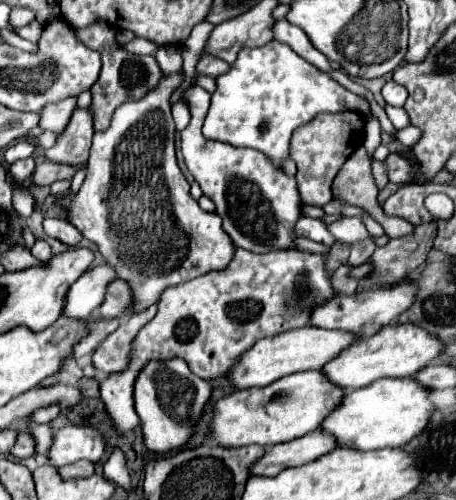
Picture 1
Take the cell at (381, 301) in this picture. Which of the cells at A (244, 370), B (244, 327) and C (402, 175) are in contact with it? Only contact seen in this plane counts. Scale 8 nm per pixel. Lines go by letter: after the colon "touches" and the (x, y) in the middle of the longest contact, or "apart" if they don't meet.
A: touches (333, 329)
B: touches (315, 306)
C: apart

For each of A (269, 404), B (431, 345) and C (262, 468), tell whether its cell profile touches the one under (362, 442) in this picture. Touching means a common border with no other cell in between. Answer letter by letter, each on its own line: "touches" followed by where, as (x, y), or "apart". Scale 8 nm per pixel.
A: touches (330, 411)
B: touches (375, 380)
C: touches (329, 435)

